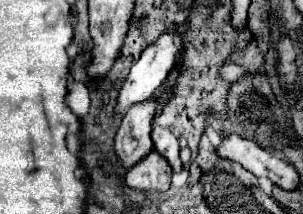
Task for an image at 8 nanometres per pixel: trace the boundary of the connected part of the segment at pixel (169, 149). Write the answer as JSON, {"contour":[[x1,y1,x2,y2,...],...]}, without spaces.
{"contour":[[156,126,152,130,152,142,154,142,154,150,160,152,160,156,164,156,168,160,172,170,180,172,182,162,180,162,180,156,178,156,178,138,176,138,176,134,170,128]]}

